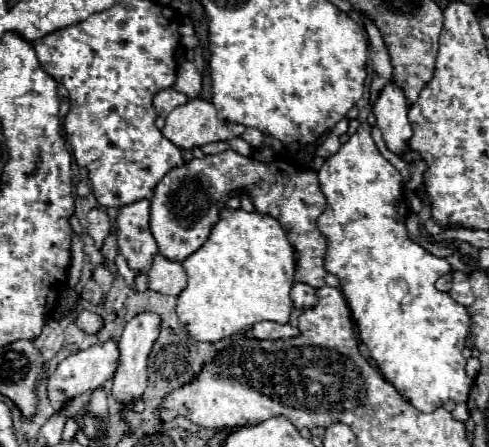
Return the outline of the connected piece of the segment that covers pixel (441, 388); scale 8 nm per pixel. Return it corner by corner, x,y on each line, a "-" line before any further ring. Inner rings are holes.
361,123
359,129
349,137
349,141
343,143
335,155
331,155
331,157
325,159
323,167
319,169
319,185
321,185
321,191
323,191
325,197
327,197
327,207
325,207
325,211
321,213
321,217
317,219
319,231
327,237
325,269
327,269
329,273
333,273
333,275
339,277
339,281
341,281
341,291
343,291
343,295
345,295
345,299
347,299
347,305
349,305
349,309
351,309
351,315
353,315
353,319
355,319
355,323
357,323
357,327
359,327
359,337
361,337
361,341
367,345
367,349
369,349
373,361
377,363
379,371
383,373
383,377
385,377
387,381
391,381
391,383
395,385
395,389
397,389
413,407
417,407
417,409
423,411
423,413
433,413
435,409
439,409
439,407
441,407
443,403
447,403
447,401
465,403
467,397
469,397
471,385
473,385
473,379
469,379
467,373
465,373
465,357
461,355
463,349
465,349
465,339
467,339
467,335
469,335
469,315
467,315
467,309
465,309
463,305
455,303
447,293
441,293
441,291
435,289
435,281
437,281
441,275
451,273
453,269
451,269
451,265
449,265
447,259
435,257
435,255
427,253
421,245
417,245
415,241
409,239
407,229
405,229
405,217
407,217
409,209
407,209
407,203
405,203
405,197
403,197
401,175
399,175
399,171
379,153
377,145
375,145
373,139
371,139
371,125
369,125
369,123

